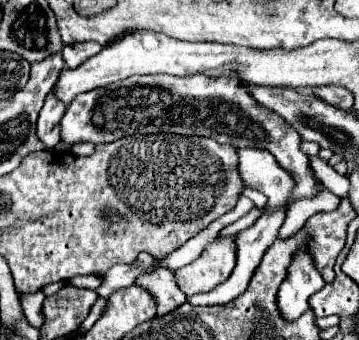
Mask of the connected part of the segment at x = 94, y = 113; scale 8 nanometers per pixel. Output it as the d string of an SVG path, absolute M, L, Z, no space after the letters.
M135 75L109 87L77 95L61 119L61 141L69 147L81 141L101 145L137 133L179 133L211 137L233 147L267 149L275 155L283 169L293 173L295 186L287 206L299 197L311 197L317 193L317 179L309 169L307 155L299 149L301 137L281 117L261 107L247 91L249 85L243 85L235 77L211 79L203 75Z

